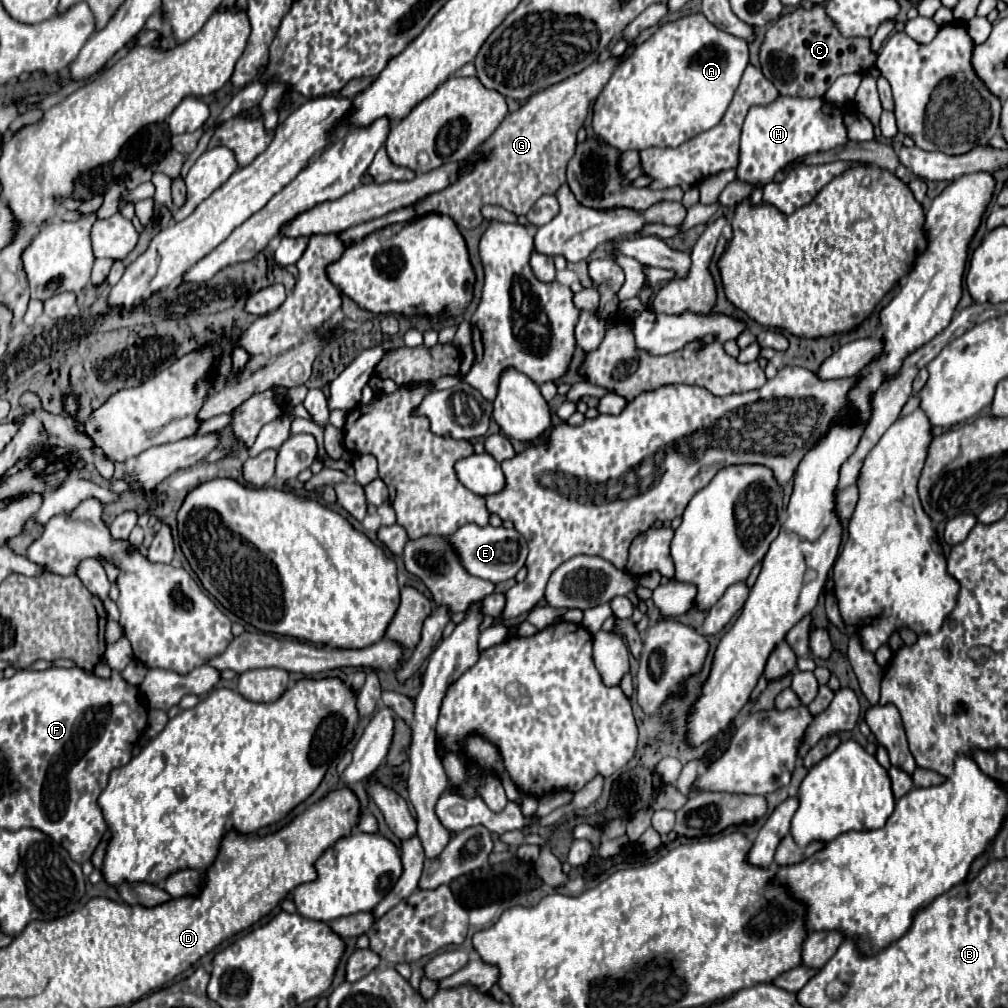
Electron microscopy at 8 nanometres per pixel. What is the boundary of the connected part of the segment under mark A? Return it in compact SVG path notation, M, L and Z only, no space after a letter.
M687 14L665 22L647 42L637 46L613 72L593 106L593 130L619 150L645 150L651 146L679 146L685 140L713 128L725 114L743 70L749 50L741 42L727 42L727 32L715 28L703 14Z

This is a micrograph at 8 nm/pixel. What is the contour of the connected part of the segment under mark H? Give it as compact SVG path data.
M777 96L767 106L749 108L741 130L737 178L753 186L751 202L759 204L763 200L763 188L773 180L775 172L785 168L789 162L847 144L849 136L847 126L843 122L845 112L847 108L827 102L823 96L819 98Z

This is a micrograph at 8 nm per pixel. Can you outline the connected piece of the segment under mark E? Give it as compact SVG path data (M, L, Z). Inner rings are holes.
M465 524L453 536L449 536L449 540L457 548L467 572L483 580L491 580L493 584L513 578L525 566L527 542L517 530L507 530L503 526L501 528L493 528L493 526L479 528L475 524Z

